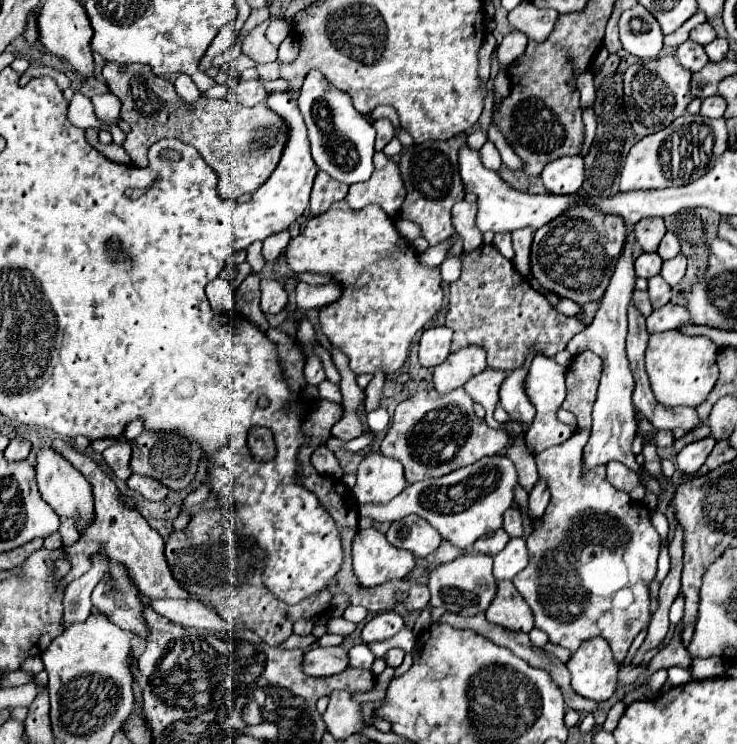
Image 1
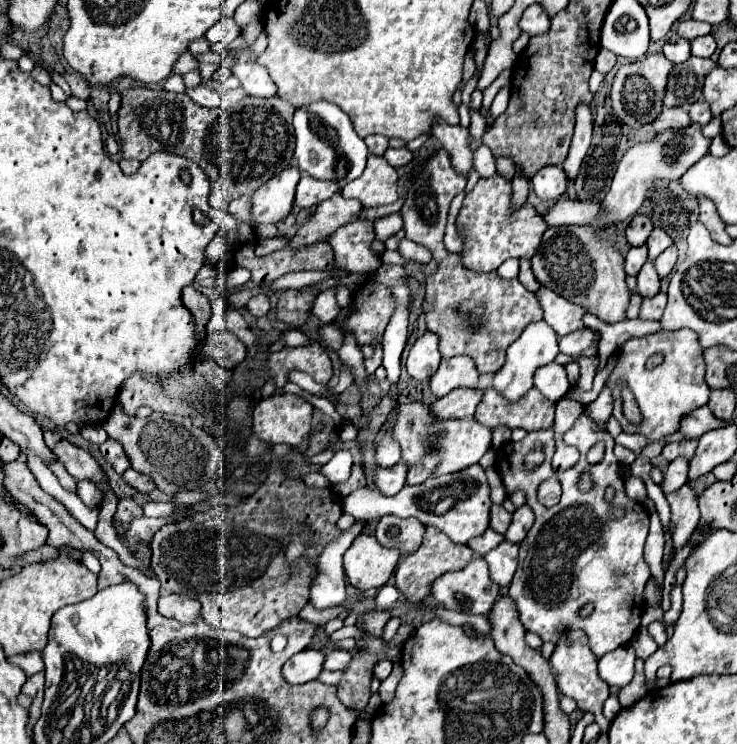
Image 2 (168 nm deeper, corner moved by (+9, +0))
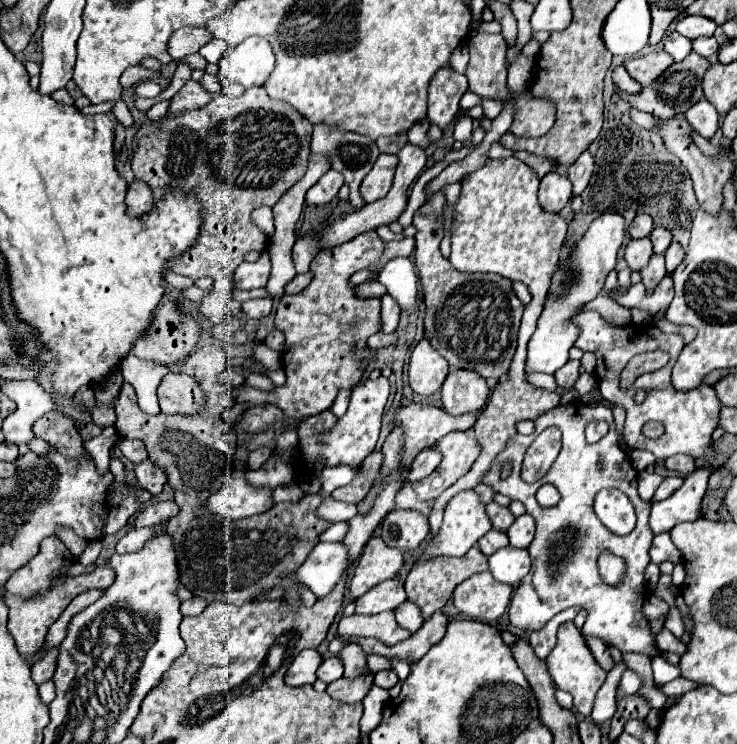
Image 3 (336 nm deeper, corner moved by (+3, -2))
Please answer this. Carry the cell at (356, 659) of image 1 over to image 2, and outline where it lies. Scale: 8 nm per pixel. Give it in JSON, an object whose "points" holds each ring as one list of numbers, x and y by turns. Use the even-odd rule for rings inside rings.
{"points":[[332,650,326,654,324,670,342,670,350,662,352,654,348,650]]}

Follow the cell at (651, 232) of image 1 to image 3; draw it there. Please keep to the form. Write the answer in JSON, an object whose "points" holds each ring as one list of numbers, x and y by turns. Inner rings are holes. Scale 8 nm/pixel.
{"points":[[640,214,640,216,636,216,634,222,630,224,628,232,630,232,632,238,638,240,638,238,646,238,646,236,650,236,652,228,654,228,654,220,652,220,652,216,648,216,648,214]]}

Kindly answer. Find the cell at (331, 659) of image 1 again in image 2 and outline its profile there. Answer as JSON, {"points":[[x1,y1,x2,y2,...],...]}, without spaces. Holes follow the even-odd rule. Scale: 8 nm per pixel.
{"points":[[306,648,294,654,292,660,288,660,282,666,282,676,288,684,304,684,318,678,318,674,322,672,322,664,324,664,324,654,320,650]]}

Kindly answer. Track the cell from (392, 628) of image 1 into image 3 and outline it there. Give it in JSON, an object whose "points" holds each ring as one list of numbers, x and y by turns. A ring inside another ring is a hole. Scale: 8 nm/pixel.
{"points":[[408,600,396,608,396,620,398,620,398,624,402,628,406,628,410,632,416,632,422,626,422,622,424,622,420,612,418,612,418,606,410,604]]}

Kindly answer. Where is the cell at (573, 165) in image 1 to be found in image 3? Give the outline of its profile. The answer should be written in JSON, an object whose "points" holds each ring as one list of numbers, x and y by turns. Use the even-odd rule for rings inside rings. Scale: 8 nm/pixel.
{"points":[[548,172,540,180,538,200,544,210,560,212,570,198,572,198,572,184,566,176,562,176,558,172]]}

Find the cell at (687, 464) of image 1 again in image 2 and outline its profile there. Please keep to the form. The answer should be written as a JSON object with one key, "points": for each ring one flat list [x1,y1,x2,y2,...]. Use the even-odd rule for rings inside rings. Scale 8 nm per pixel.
{"points":[[676,458,674,462,670,462,670,466,668,466,666,474,664,474,664,480,662,480,660,488,662,488,664,494,668,494,672,490,678,490,686,482,688,482,688,460]]}

